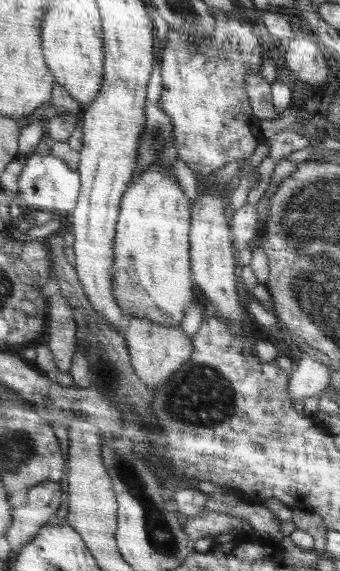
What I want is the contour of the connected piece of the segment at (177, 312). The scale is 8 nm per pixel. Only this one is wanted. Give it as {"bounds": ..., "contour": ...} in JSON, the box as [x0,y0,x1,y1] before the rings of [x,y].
{"bounds":[112,165,199,328],"contour":[[[154,165],[128,185],[115,226],[112,294],[124,313],[178,328],[185,308],[199,297],[191,273],[191,209],[177,179]]]}

